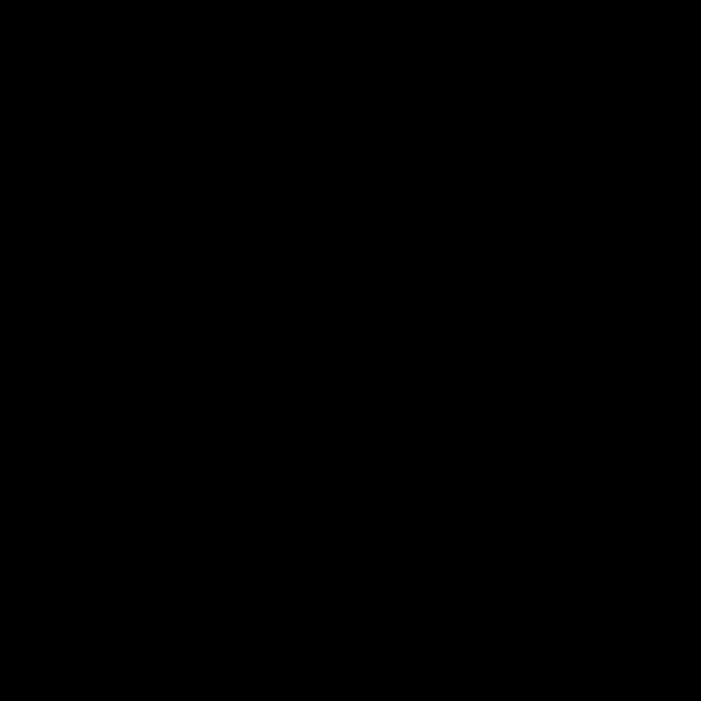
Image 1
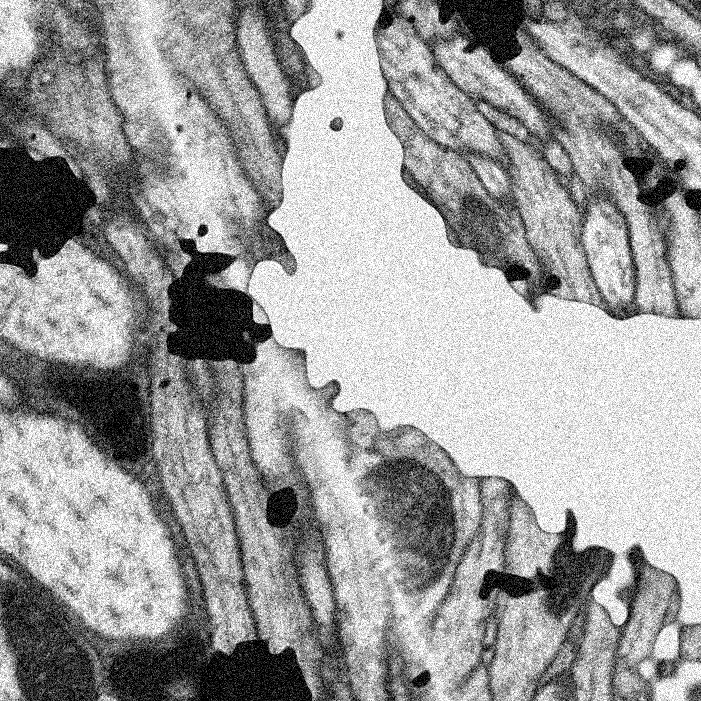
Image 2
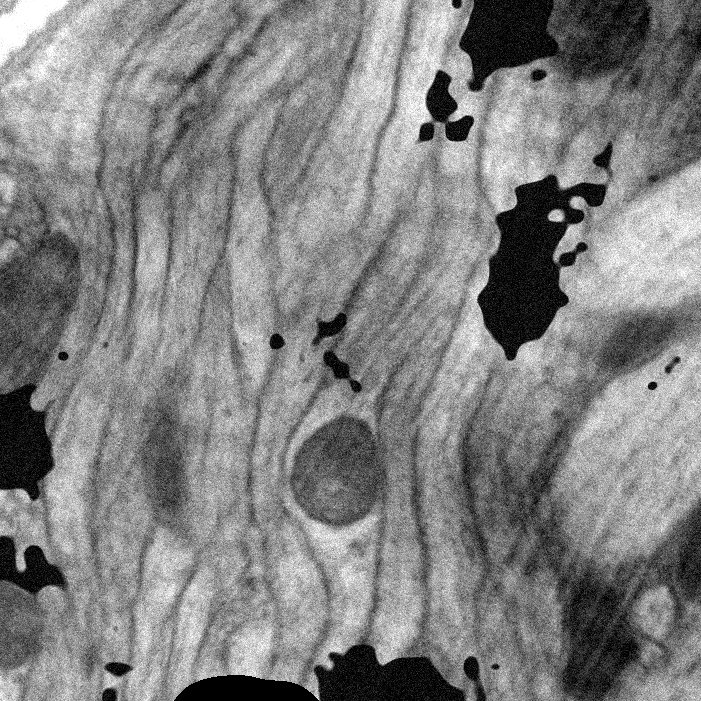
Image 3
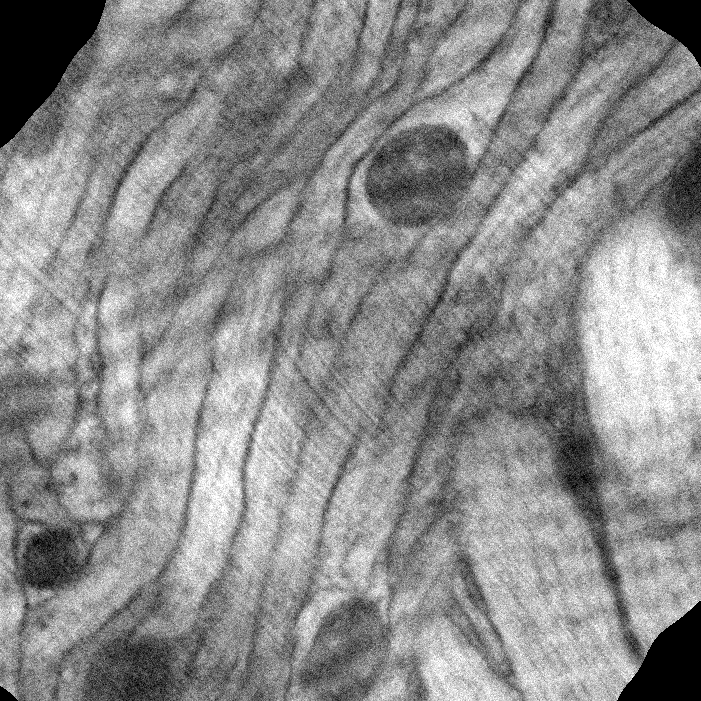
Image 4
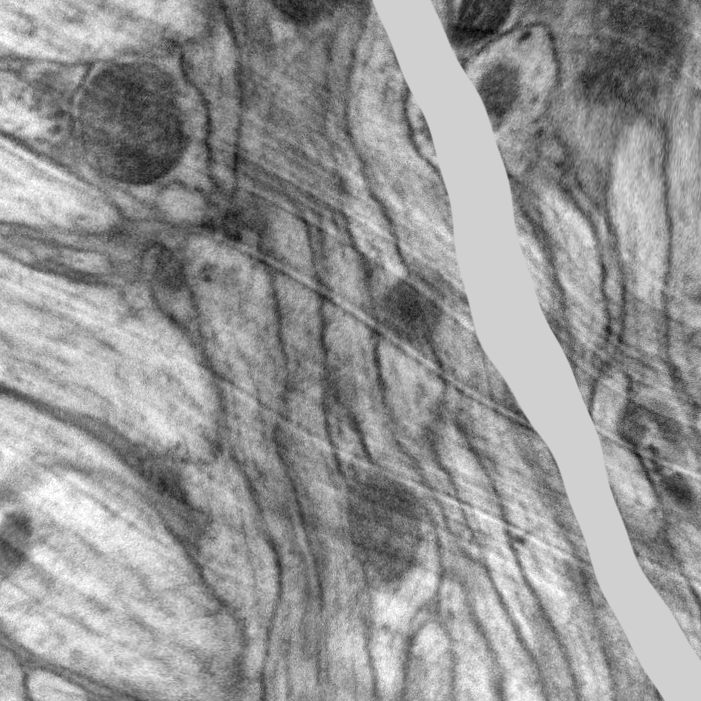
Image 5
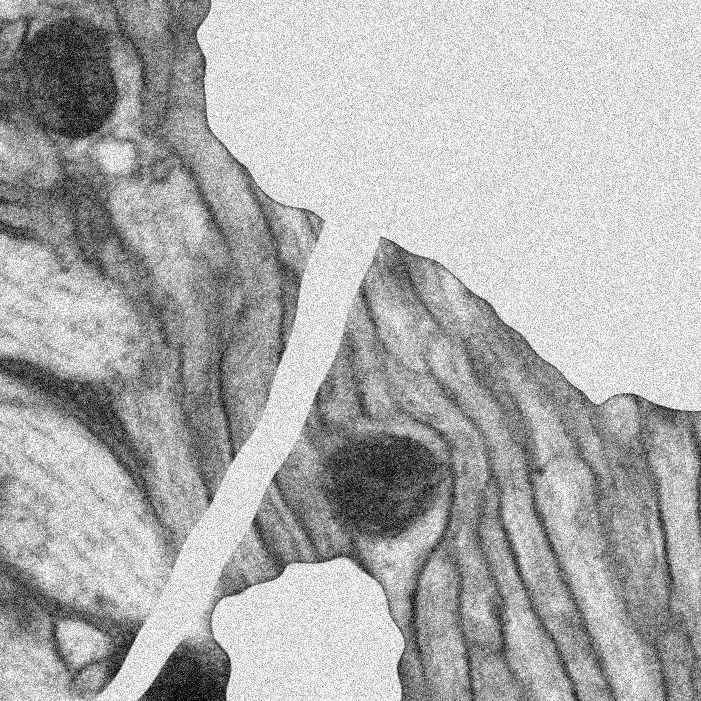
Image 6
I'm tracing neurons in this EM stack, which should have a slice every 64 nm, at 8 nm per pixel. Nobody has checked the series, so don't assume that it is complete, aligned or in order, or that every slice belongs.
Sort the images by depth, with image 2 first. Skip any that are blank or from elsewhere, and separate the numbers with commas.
2, 3, 4, 6, 5

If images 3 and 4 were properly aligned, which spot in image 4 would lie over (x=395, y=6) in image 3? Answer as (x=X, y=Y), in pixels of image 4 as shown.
(x=200, y=585)

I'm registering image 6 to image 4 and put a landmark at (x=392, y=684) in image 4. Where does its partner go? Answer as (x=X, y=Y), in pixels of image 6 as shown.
(x=1, y=86)

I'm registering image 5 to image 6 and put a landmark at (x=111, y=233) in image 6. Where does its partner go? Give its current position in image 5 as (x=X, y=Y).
(x=183, y=285)

